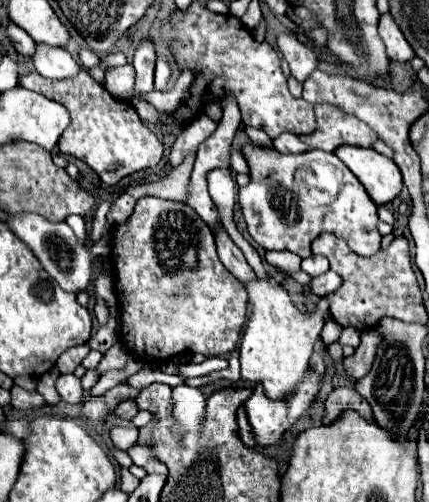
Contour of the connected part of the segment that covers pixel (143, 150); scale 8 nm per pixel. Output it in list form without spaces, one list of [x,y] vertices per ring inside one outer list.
[[[33,71],[27,75],[19,75],[19,85],[57,101],[67,109],[71,123],[59,137],[57,147],[61,153],[85,161],[101,177],[103,183],[115,185],[119,179],[147,167],[155,167],[161,161],[163,143],[139,119],[133,105],[111,97],[111,93],[103,85],[95,83],[87,71],[61,81],[45,79]]]

